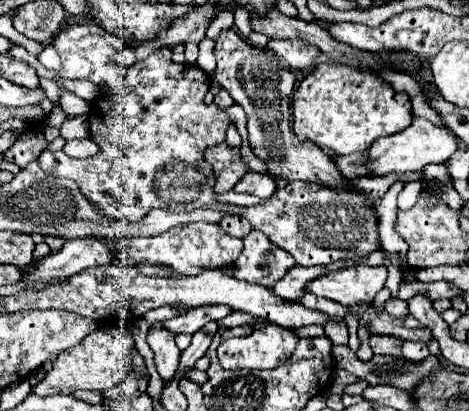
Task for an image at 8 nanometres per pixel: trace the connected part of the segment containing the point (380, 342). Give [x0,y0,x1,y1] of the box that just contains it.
[371,334,403,356]

